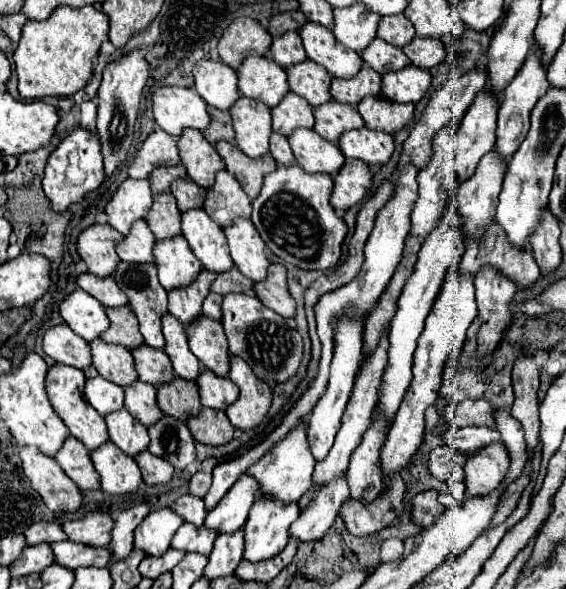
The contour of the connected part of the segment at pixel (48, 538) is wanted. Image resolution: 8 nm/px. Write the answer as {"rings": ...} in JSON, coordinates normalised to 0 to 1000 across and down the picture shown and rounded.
{"rings":[[[81,885],[53,891],[42,902],[42,912],[46,912],[46,925],[71,925],[71,922],[92,925],[99,919],[117,915],[117,908],[113,908],[113,902],[110,902],[110,895],[102,888],[81,888]]]}

